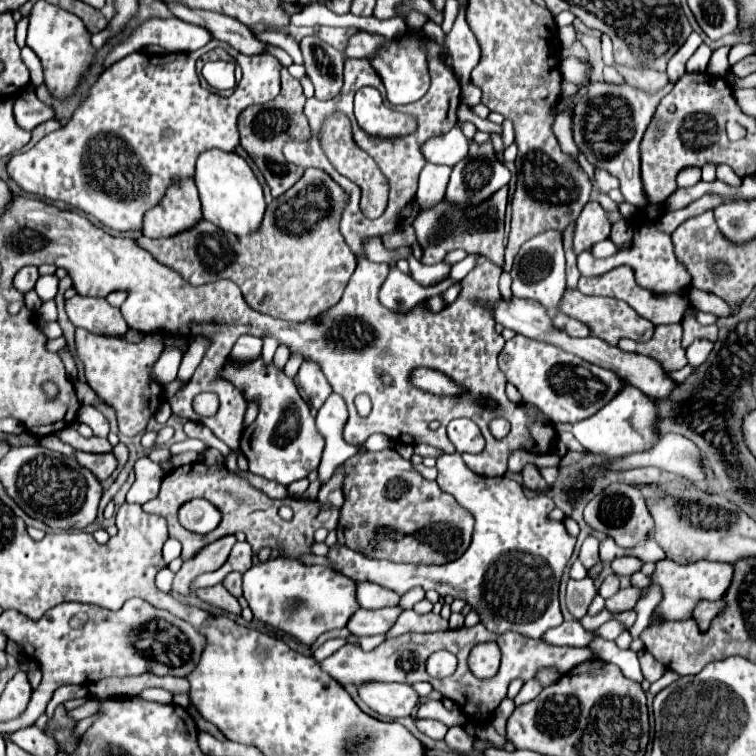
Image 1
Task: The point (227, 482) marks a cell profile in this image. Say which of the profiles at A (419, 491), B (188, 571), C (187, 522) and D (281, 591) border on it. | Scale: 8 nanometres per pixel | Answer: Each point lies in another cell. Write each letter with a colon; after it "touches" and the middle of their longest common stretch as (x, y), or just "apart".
A: touches (338, 518)
B: touches (207, 545)
C: touches (195, 531)
D: touches (289, 557)

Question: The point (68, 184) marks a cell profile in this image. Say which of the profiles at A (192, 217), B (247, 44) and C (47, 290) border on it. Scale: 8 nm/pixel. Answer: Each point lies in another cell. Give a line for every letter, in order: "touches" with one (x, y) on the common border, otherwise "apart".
A: touches (162, 196)
B: touches (236, 49)
C: apart

